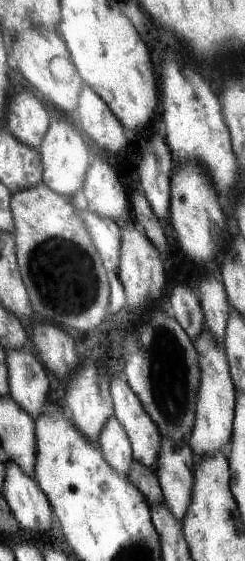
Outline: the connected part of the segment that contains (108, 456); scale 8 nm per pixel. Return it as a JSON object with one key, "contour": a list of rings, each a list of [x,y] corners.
{"contour":[[[114,415],[107,420],[102,429],[98,445],[105,461],[115,470],[115,473],[128,479],[134,462],[131,444],[125,430]]]}

